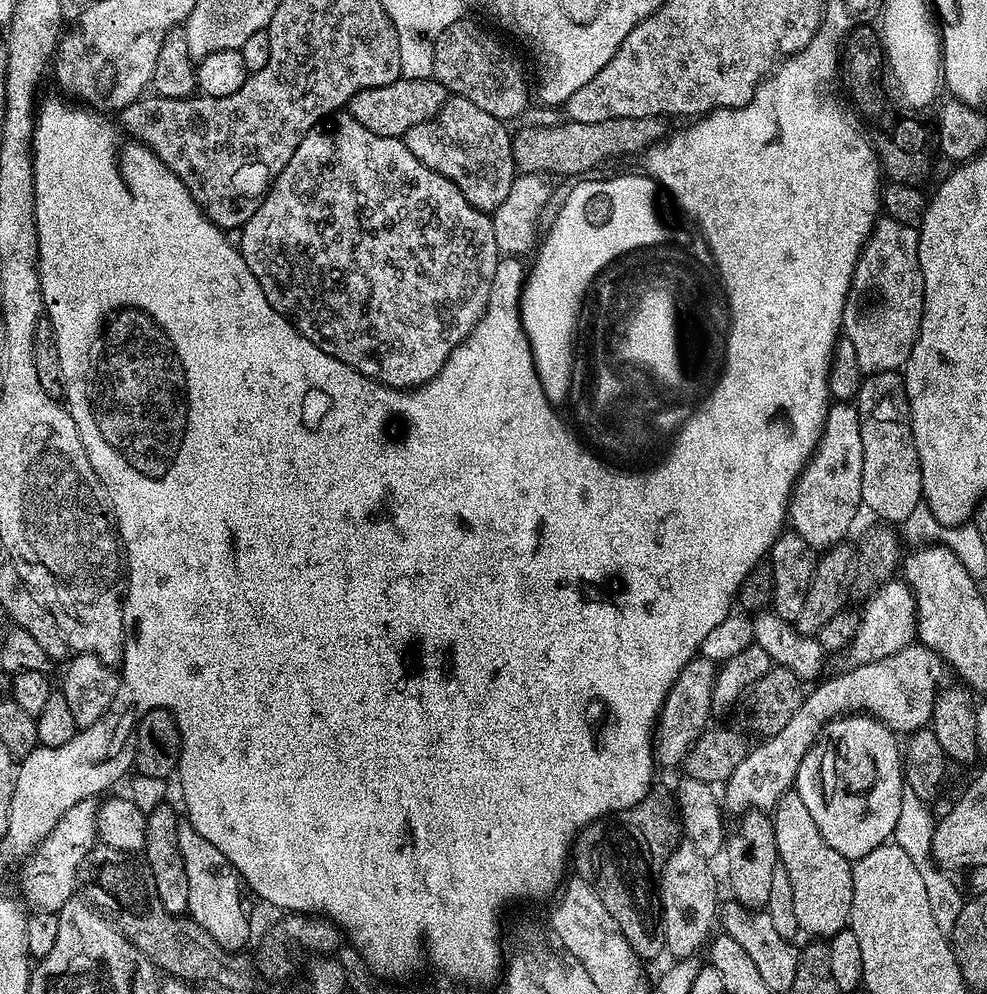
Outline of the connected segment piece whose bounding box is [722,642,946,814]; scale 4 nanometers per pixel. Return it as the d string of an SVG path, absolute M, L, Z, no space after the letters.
M913 642L898 650L898 654L890 654L890 658L840 670L837 676L829 680L821 679L815 685L817 688L805 695L794 718L790 718L790 722L786 722L778 734L757 743L760 744L757 748L756 745L749 747L746 758L738 762L738 770L734 770L734 774L730 774L723 785L723 807L735 814L775 809L782 794L786 794L795 785L798 766L812 749L812 743L825 724L853 710L883 720L897 734L911 734L925 727L931 721L936 694L945 683L944 671L944 659L937 652L924 644Z

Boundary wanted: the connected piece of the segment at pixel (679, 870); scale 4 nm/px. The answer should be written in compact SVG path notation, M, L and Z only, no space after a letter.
M684 842L673 850L660 872L660 915L664 917L664 947L669 957L695 957L696 951L700 947L703 949L713 935L712 923L716 920L716 876L708 864L711 864L709 857L703 856L694 845Z

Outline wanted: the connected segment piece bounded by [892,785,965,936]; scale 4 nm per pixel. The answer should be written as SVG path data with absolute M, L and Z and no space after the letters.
M905 785L902 792L901 812L898 813L898 821L893 832L893 843L905 851L918 868L918 874L922 877L922 882L926 885L926 894L929 895L930 910L934 913L934 922L945 935L951 935L954 923L958 920L958 915L962 912L965 902L964 894L961 894L955 882L945 869L941 868L932 860L932 842L936 833L936 826L928 810L929 805L918 798L914 790Z

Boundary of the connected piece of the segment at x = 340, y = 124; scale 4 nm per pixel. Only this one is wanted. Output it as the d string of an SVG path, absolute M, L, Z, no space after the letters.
M333 114L327 120L313 126L306 138L294 150L290 162L278 174L268 193L260 201L258 210L239 229L238 247L242 258L246 258L246 266L250 266L250 274L258 278L258 286L262 286L262 294L274 306L276 315L284 317L292 324L301 337L309 345L326 354L330 358L338 358L338 362L346 362L355 372L369 376L379 384L391 388L418 388L430 382L442 370L446 358L474 330L474 326L482 318L486 310L486 302L490 298L490 286L494 282L494 270L498 270L498 262L502 253L498 250L498 242L494 242L494 226L489 213L480 212L450 182L450 178L442 178L434 170L430 170L404 145L403 139L395 136L379 136L371 130L366 130L362 122L358 122L347 114Z

